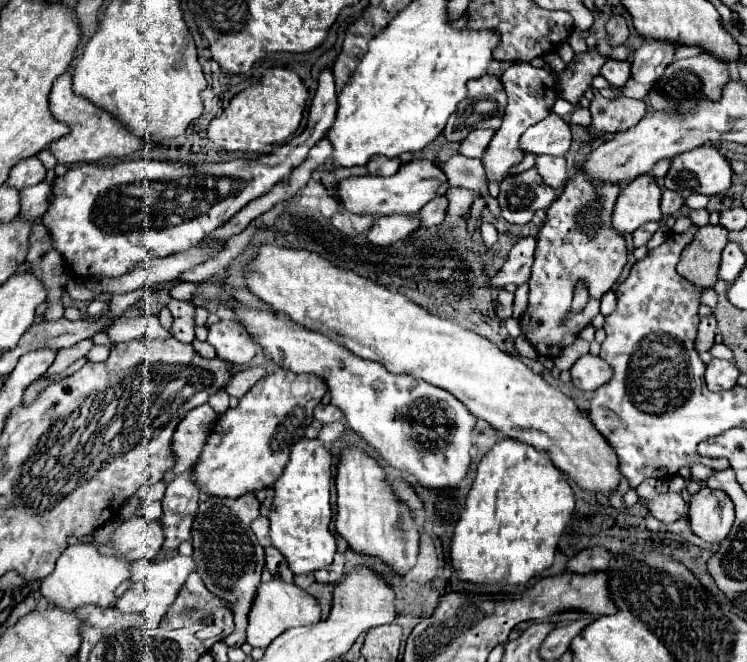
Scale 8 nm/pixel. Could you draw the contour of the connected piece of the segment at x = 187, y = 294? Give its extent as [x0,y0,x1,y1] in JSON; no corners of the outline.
[169,283,199,301]

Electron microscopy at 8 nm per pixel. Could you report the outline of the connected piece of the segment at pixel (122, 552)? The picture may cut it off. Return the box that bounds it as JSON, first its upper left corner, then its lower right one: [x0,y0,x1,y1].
[109,517,163,561]

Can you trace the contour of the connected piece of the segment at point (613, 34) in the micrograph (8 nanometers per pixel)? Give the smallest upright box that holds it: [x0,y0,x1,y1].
[607,15,629,45]

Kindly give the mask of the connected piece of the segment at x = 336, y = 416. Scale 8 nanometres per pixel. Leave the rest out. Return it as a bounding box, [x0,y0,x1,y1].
[313,403,343,425]

